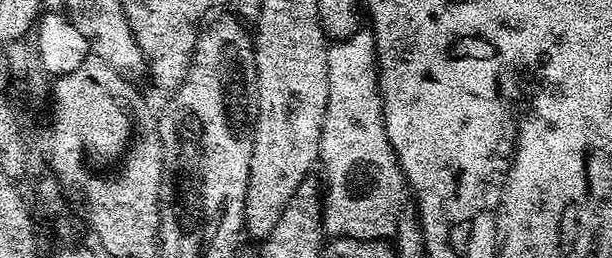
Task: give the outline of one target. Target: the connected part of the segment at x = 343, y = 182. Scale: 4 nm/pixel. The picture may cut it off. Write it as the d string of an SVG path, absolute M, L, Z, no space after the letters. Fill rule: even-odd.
M354 32L352 37L337 39L330 44L327 55L327 79L329 80L329 90L327 91L327 115L323 119L321 128L321 156L319 158L320 168L325 168L325 181L323 180L323 229L330 238L350 237L356 241L384 241L393 239L396 235L397 220L399 219L403 206L406 204L405 193L407 194L407 182L405 172L401 169L401 164L397 162L395 151L387 139L385 130L385 106L380 89L377 87L377 44L372 32Z

